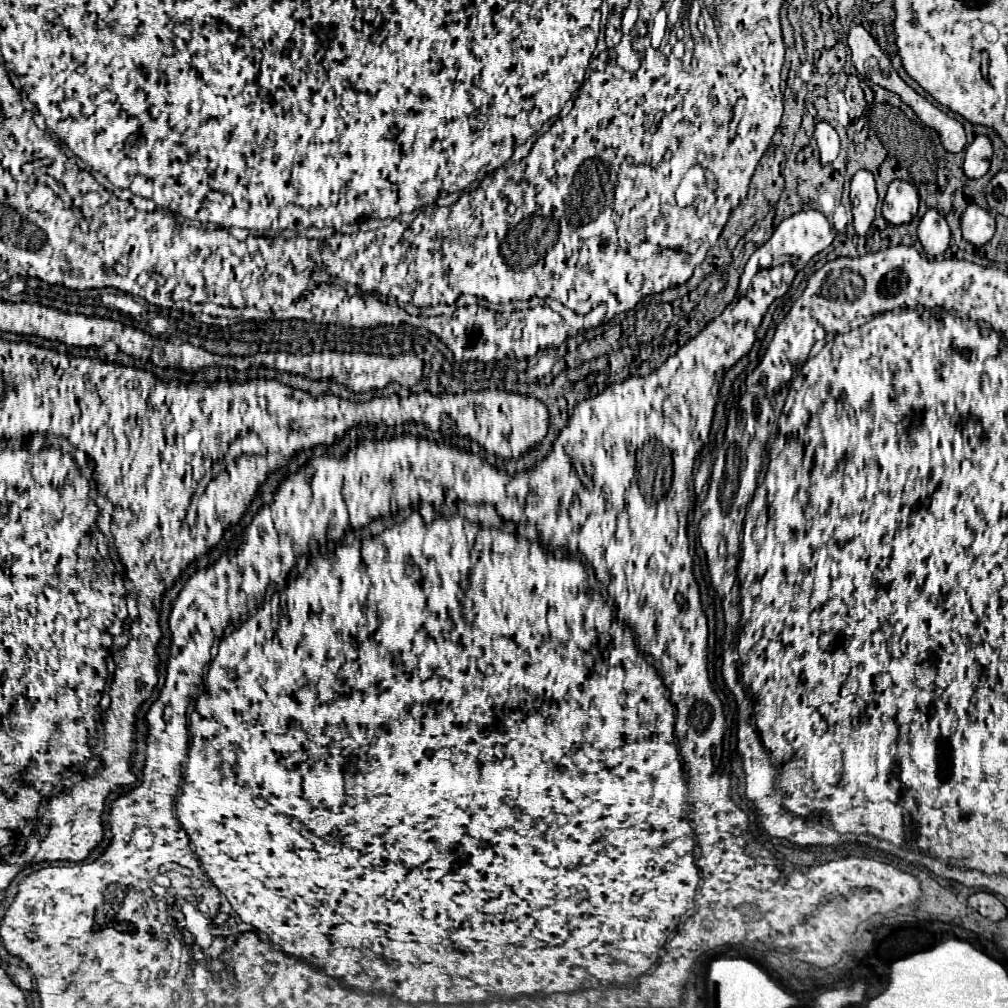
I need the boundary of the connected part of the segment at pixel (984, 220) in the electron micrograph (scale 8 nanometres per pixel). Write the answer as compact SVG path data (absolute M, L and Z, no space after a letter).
M968 205L968 209L962 215L962 235L968 243L976 247L986 245L992 239L994 229L996 229L994 217L986 209L978 205Z

